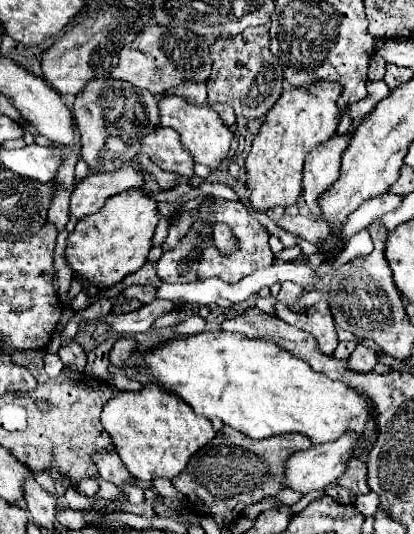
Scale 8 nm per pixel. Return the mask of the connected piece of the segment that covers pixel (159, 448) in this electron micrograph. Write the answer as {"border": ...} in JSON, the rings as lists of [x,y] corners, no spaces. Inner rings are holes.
{"border":[[[149,382],[139,392],[119,392],[113,396],[101,412],[101,422],[111,434],[113,444],[131,476],[137,480],[173,478],[177,476],[189,458],[203,448],[217,434],[205,416],[197,416],[183,400],[161,392],[157,384]]]}

